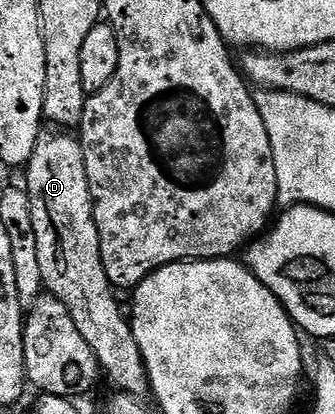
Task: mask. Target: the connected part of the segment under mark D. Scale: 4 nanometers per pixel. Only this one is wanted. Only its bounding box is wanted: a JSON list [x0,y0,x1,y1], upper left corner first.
[24,131,151,394]

